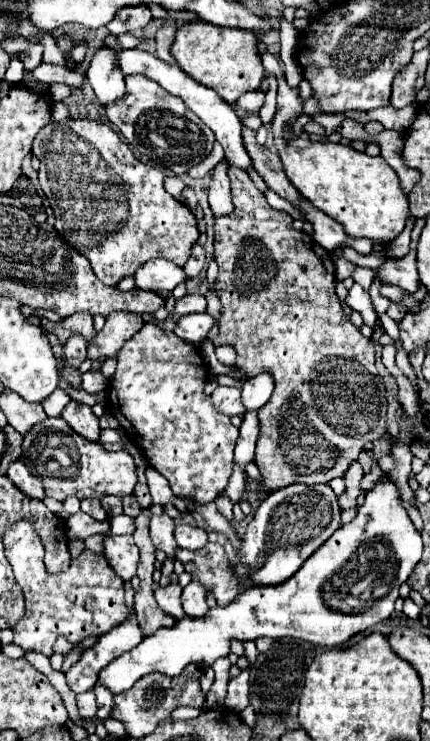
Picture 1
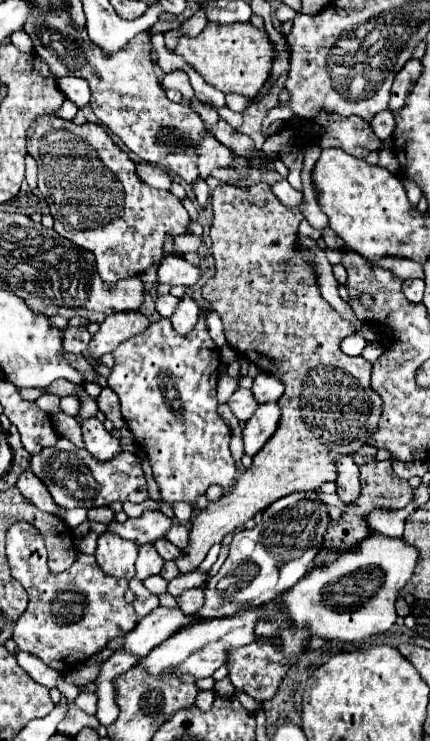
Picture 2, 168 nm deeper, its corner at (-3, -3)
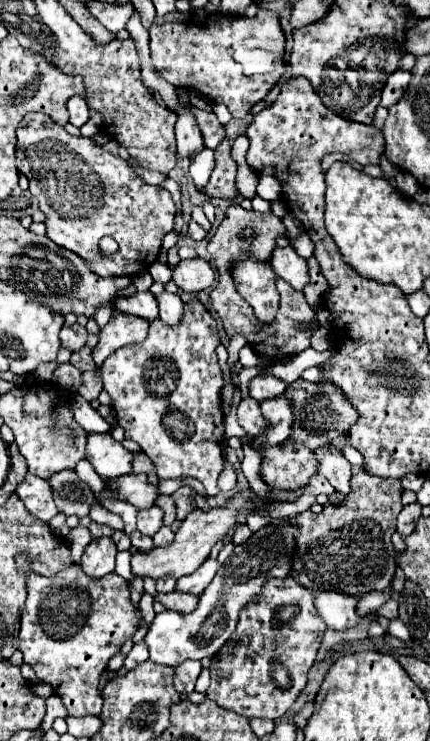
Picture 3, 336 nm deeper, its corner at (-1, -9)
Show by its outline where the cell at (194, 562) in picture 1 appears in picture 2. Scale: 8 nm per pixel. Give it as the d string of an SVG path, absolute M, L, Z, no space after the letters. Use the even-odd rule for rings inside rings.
M158 539L158 541L154 543L154 547L156 547L156 551L158 551L166 561L174 561L174 559L178 559L178 557L184 555L184 551L178 549L176 545L172 545L168 539Z

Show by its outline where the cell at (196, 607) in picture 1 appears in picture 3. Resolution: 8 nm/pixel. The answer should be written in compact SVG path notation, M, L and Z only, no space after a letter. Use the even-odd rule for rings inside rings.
M172 591L168 595L158 595L156 597L166 609L172 609L172 611L178 611L178 613L188 613L188 611L194 611L196 609L196 603L198 603L198 597L194 597L192 593L182 593L182 591Z

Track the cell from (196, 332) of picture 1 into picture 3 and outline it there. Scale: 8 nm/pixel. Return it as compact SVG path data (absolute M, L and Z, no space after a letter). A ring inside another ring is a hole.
M162 291L160 295L156 295L156 301L158 301L158 307L160 307L160 319L162 321L166 321L168 325L176 325L182 319L184 303L178 295Z

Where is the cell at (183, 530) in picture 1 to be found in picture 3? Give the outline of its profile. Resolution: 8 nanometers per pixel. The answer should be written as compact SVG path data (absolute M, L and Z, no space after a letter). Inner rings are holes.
M160 527L160 531L152 537L154 545L168 545L170 541L174 541L174 533L170 527Z

